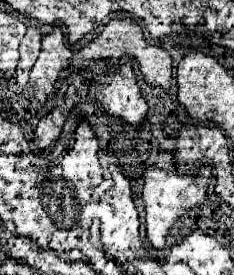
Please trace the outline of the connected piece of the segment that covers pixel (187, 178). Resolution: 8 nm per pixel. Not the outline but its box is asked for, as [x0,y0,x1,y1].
[142,167,208,249]

